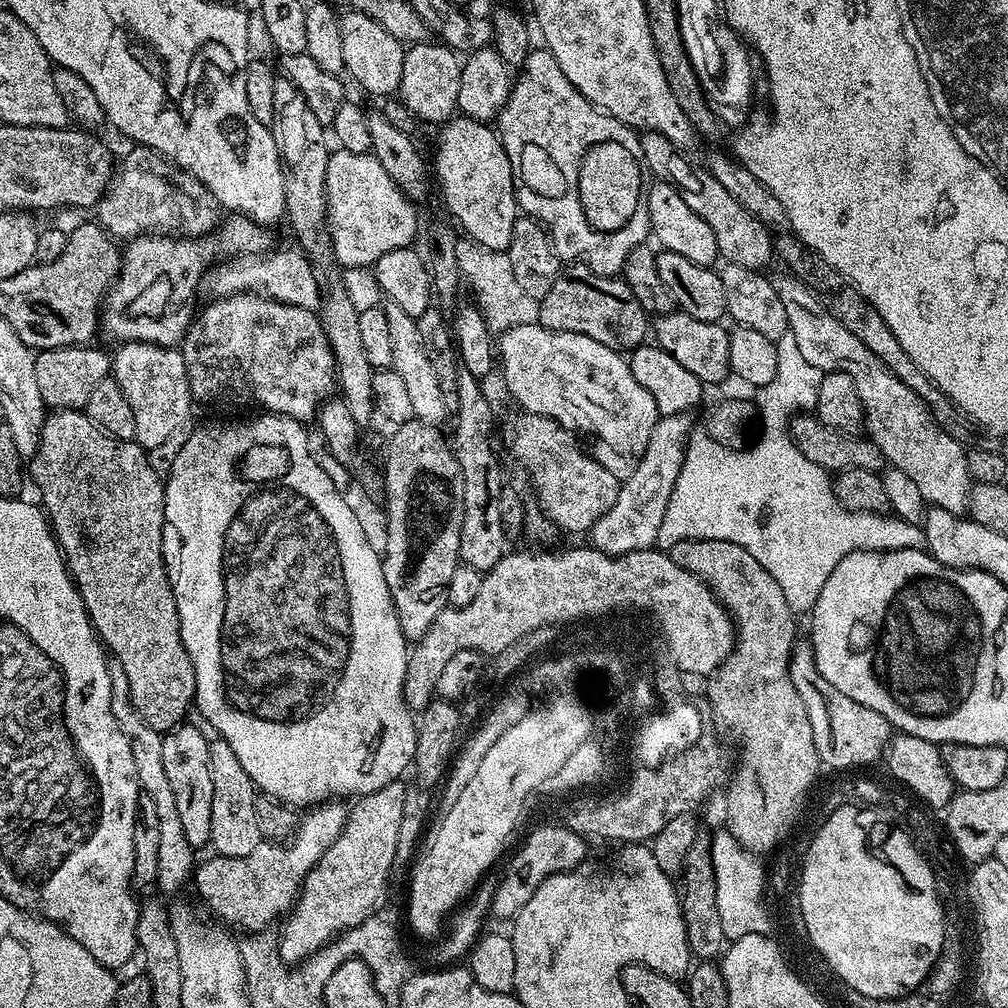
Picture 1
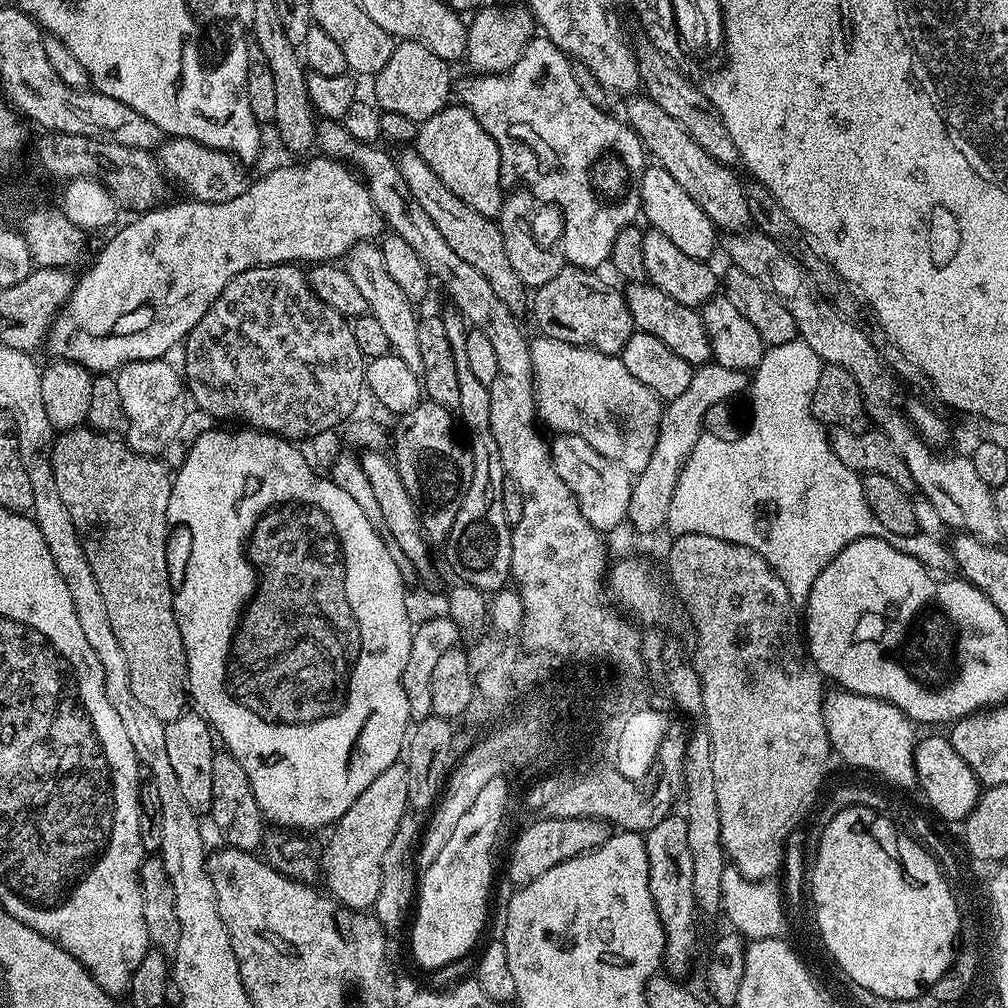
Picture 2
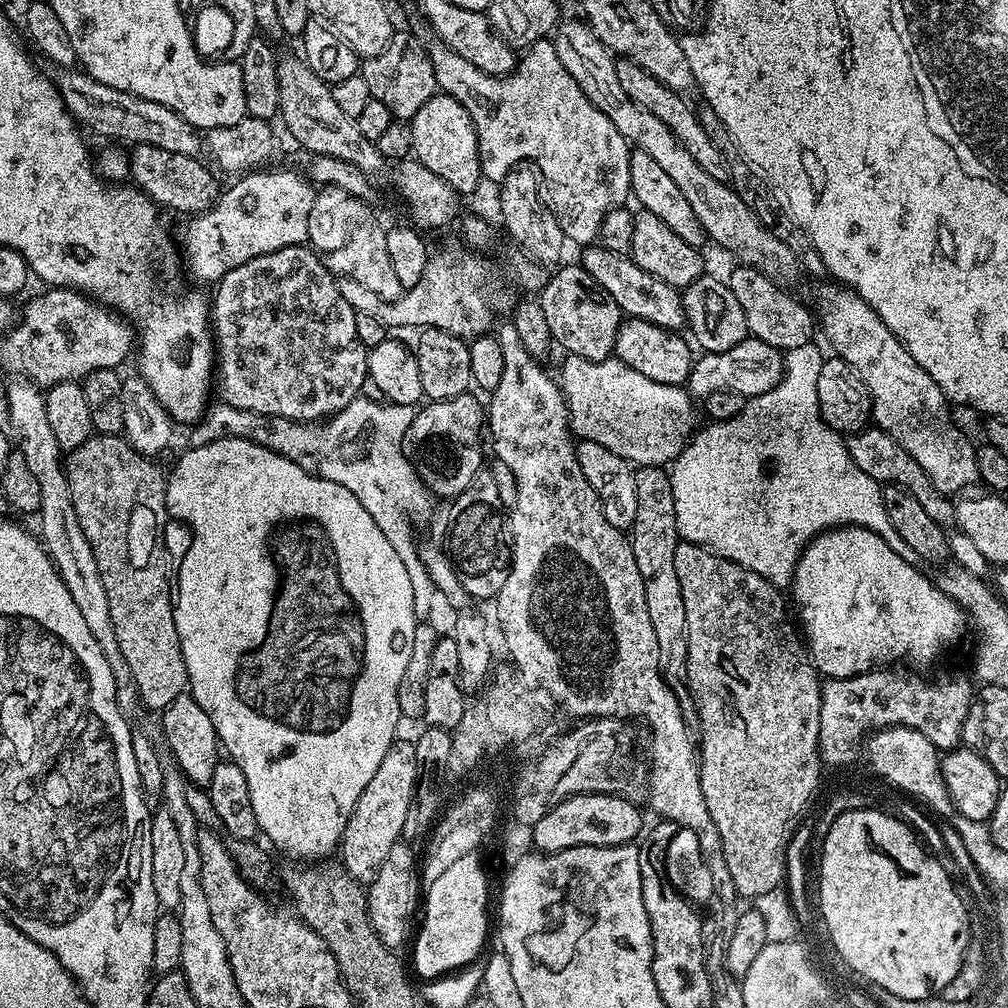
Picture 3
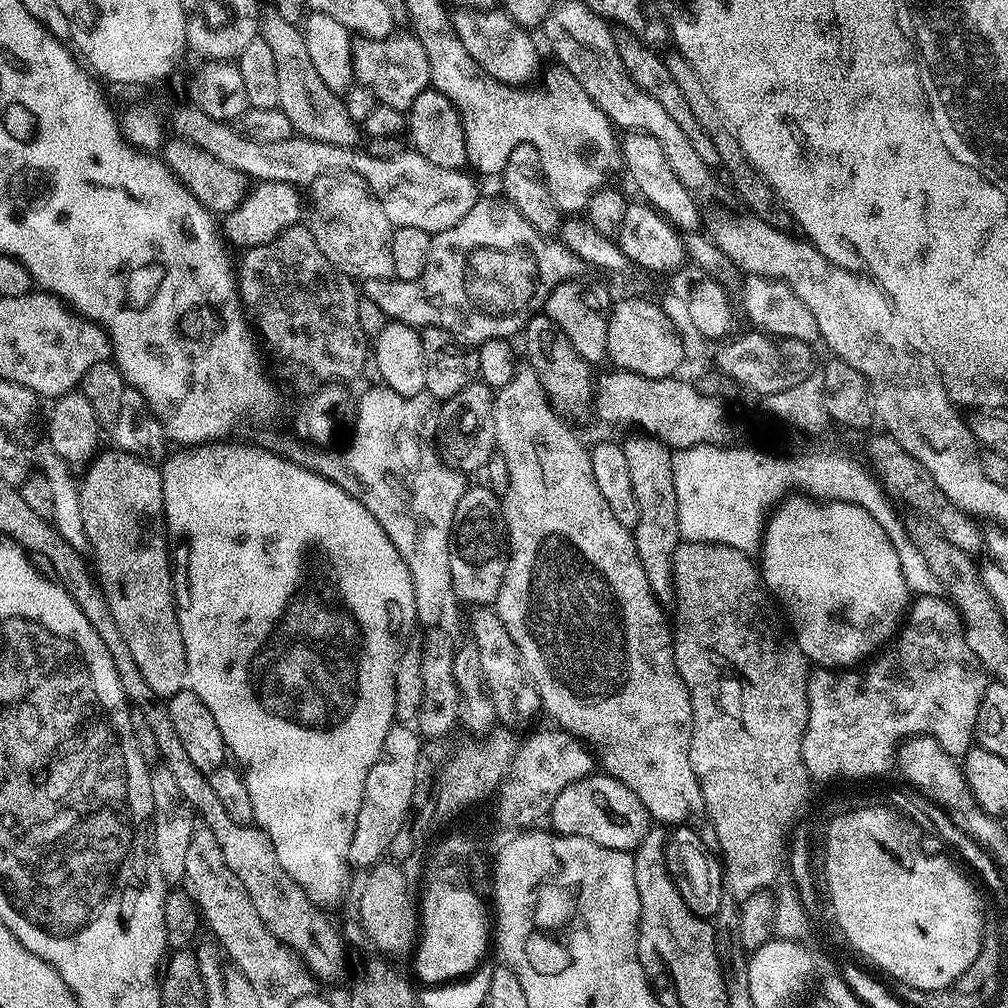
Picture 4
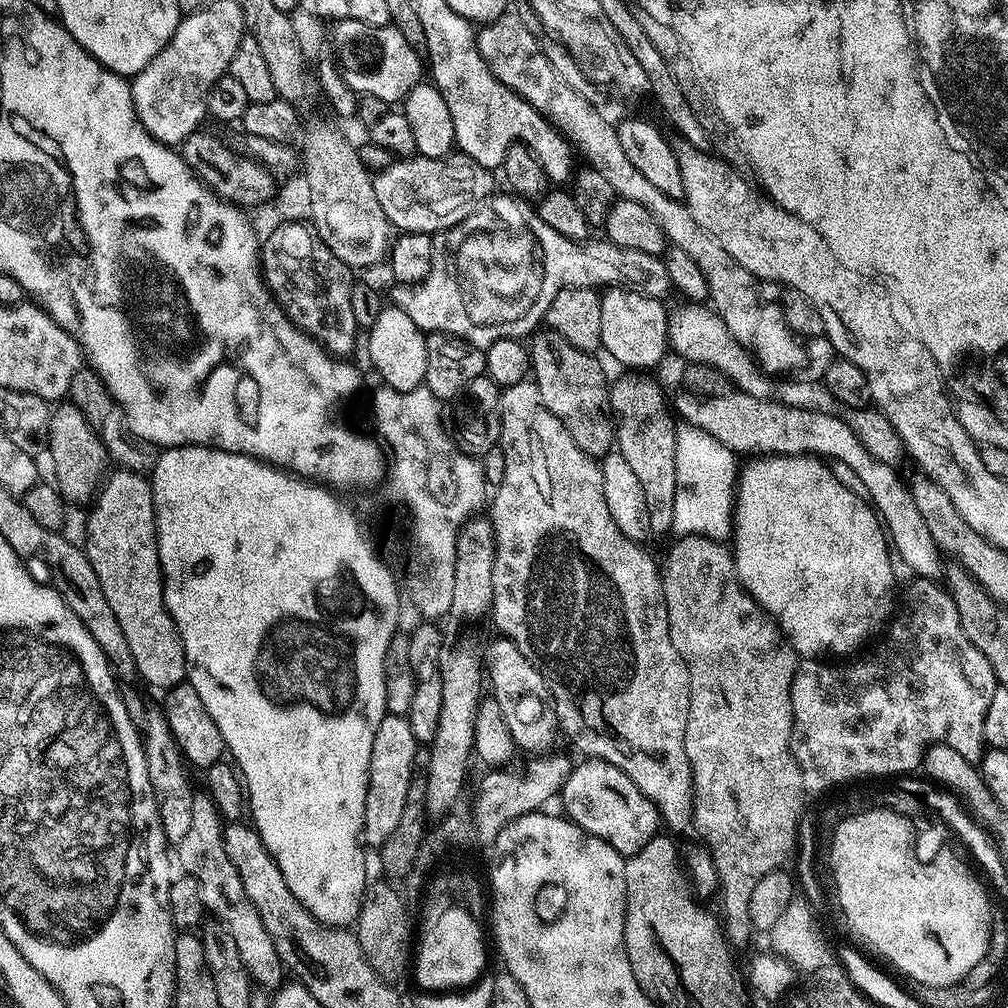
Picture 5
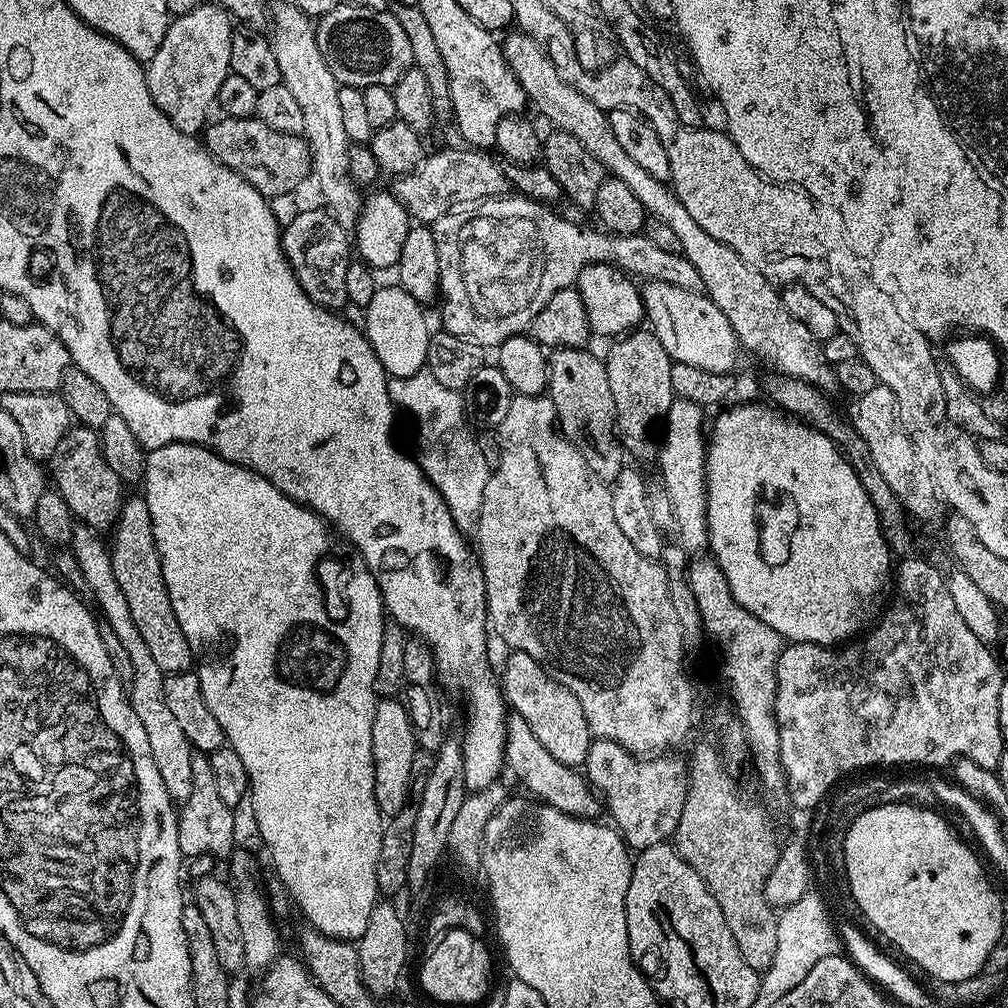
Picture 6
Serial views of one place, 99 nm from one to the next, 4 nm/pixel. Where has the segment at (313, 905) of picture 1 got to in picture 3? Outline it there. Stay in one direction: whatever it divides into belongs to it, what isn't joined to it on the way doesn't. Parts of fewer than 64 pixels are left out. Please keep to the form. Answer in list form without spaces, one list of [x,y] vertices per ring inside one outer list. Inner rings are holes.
[[[397,739],[390,750],[386,750],[386,758],[382,758],[366,790],[362,790],[362,798],[358,798],[340,839],[338,859],[360,885],[372,883],[382,862],[386,862],[386,854],[390,854],[390,846],[401,843],[406,826],[406,810],[410,810],[410,802],[416,794],[417,779],[415,743],[411,739]]]

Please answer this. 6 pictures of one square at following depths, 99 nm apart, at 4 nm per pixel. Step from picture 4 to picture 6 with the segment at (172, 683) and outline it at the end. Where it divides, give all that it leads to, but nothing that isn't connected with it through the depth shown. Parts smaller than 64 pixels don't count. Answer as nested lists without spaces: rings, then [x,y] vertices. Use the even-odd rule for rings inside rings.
[[[129,495],[125,499],[111,536],[110,555],[114,578],[118,578],[122,594],[126,594],[130,615],[134,617],[134,623],[138,625],[146,647],[150,649],[150,658],[154,658],[154,662],[158,662],[158,666],[166,674],[189,671],[193,667],[194,657],[190,642],[186,642],[186,634],[182,634],[182,626],[178,626],[178,618],[174,618],[174,606],[170,606],[170,594],[166,590],[162,562],[154,542],[150,510],[143,495]]]

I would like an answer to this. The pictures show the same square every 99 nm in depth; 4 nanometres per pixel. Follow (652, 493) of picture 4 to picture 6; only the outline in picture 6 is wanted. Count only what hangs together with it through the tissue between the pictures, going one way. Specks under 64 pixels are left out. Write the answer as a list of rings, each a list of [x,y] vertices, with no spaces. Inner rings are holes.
[[[633,330],[617,339],[604,360],[606,378],[610,378],[610,394],[614,394],[614,410],[616,411],[616,430],[620,434],[620,442],[629,457],[637,456],[640,460],[655,461],[658,456],[657,441],[652,441],[652,427],[665,419],[674,399],[670,386],[670,370],[673,361],[666,350],[662,350],[662,342],[651,330]]]

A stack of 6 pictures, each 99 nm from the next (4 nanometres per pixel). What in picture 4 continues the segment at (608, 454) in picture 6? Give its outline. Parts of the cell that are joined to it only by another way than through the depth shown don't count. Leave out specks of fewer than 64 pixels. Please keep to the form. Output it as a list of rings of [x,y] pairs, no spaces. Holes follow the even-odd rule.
[[[537,314],[528,320],[522,339],[524,352],[528,355],[527,367],[538,378],[538,382],[542,382],[542,390],[548,395],[556,415],[565,421],[573,422],[572,420],[582,419],[587,412],[591,413],[594,408],[594,376],[592,380],[594,368],[581,358],[578,350],[574,350],[574,346],[570,346],[570,338],[566,338],[566,334],[562,334],[562,330],[558,330],[558,326],[548,316]]]

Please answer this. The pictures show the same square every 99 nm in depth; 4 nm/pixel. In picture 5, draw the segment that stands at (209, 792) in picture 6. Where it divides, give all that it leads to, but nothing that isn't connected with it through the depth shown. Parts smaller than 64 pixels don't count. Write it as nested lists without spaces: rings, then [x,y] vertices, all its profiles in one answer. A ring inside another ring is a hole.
[[[197,791],[190,827],[182,838],[182,842],[175,845],[174,856],[178,861],[179,871],[181,868],[186,875],[196,879],[194,884],[201,892],[201,902],[205,909],[211,914],[213,912],[216,915],[213,917],[224,924],[230,938],[234,938],[234,943],[238,945],[238,954],[242,954],[242,962],[248,975],[259,987],[261,984],[264,988],[276,990],[282,984],[282,979],[280,980],[282,965],[274,950],[274,942],[270,934],[266,934],[266,926],[262,926],[262,918],[258,918],[258,910],[254,902],[250,902],[246,894],[246,886],[242,886],[242,878],[234,862],[230,862],[230,854],[226,854],[225,827],[225,821],[209,798],[207,791]]]

